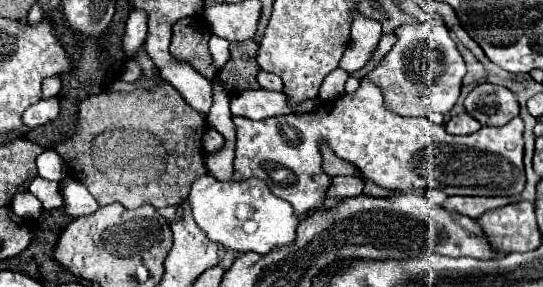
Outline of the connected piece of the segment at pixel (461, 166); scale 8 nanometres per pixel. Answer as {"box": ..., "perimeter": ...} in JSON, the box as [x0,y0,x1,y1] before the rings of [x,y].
{"box":[232,81,526,215],"perimeter":[[[362,81],[358,91],[352,93],[352,95],[340,95],[338,99],[330,99],[330,103],[322,103],[318,105],[316,111],[312,113],[306,113],[306,115],[280,115],[280,117],[270,117],[270,119],[262,119],[262,121],[252,121],[252,119],[246,119],[246,117],[232,117],[232,123],[236,125],[236,159],[234,159],[234,179],[236,181],[242,181],[242,179],[250,179],[250,177],[256,177],[256,179],[262,179],[270,191],[280,197],[280,199],[286,199],[296,215],[304,215],[304,213],[310,213],[310,211],[326,211],[324,207],[324,199],[326,199],[326,193],[328,193],[328,187],[330,187],[330,181],[332,177],[326,175],[324,167],[322,167],[322,155],[320,155],[320,145],[328,145],[342,161],[348,161],[352,165],[358,167],[360,171],[360,177],[362,179],[370,179],[374,181],[378,187],[382,189],[390,189],[390,191],[412,191],[414,187],[432,187],[436,185],[438,189],[444,189],[444,183],[442,183],[442,177],[452,177],[452,195],[486,195],[486,197],[494,197],[494,195],[520,195],[522,189],[524,189],[524,183],[526,183],[526,177],[524,177],[524,165],[522,165],[522,155],[524,155],[524,139],[522,139],[522,131],[524,131],[524,123],[520,117],[512,119],[508,125],[504,127],[482,127],[478,133],[470,133],[470,135],[450,135],[446,133],[444,125],[436,125],[432,123],[430,119],[426,117],[398,117],[394,113],[390,113],[384,103],[382,103],[382,93],[378,87],[374,87],[372,83],[368,81]]]}

